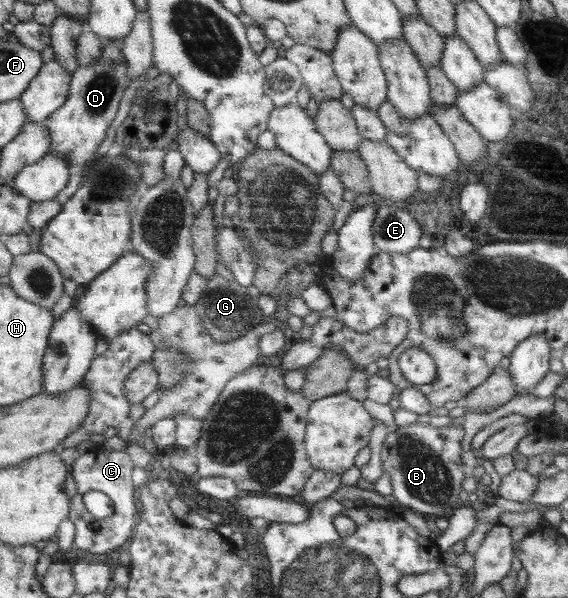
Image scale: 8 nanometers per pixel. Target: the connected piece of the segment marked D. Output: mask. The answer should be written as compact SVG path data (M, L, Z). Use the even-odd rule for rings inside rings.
M105 40L103 53L92 64L79 65L72 78L70 98L62 109L46 120L44 126L50 132L51 150L60 152L75 171L86 167L106 140L108 128L112 126L126 88L130 86L129 62L123 55L120 42Z

